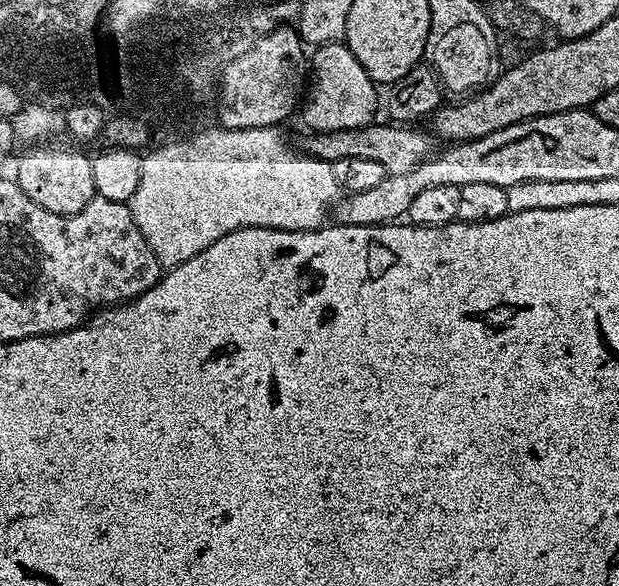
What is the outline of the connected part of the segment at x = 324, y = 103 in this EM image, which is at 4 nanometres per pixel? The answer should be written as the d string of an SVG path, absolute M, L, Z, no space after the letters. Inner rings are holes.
M346 43L320 44L309 60L309 87L301 104L301 116L311 132L353 130L372 123L377 85L347 49Z

